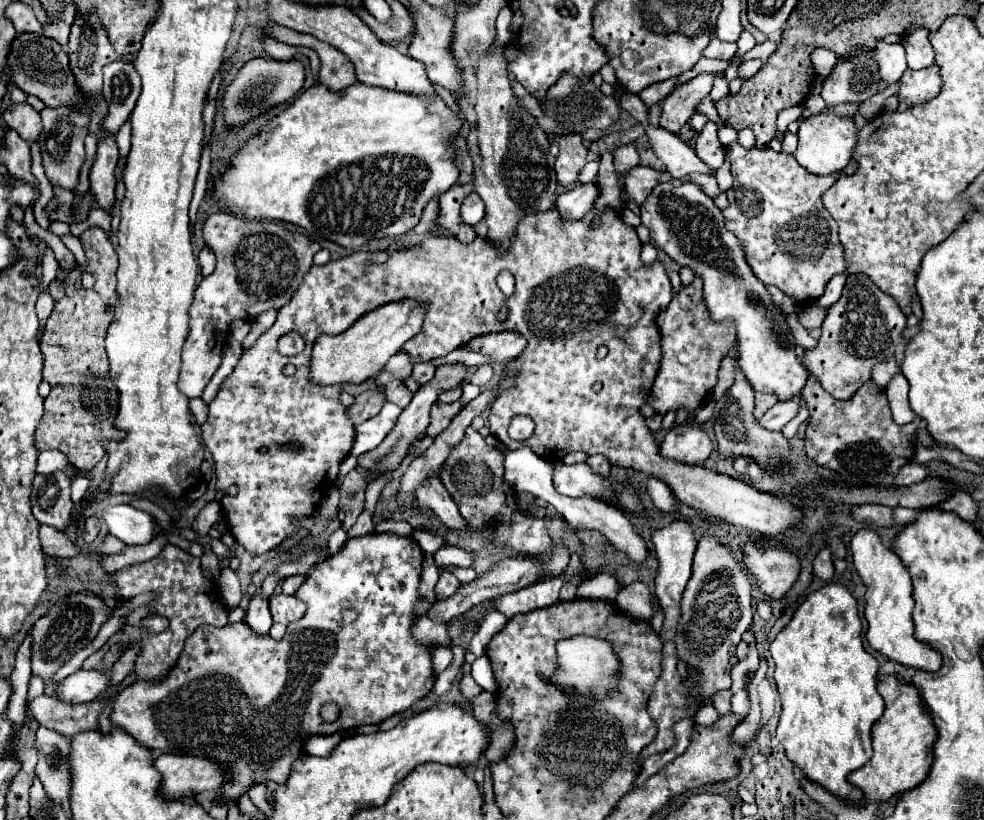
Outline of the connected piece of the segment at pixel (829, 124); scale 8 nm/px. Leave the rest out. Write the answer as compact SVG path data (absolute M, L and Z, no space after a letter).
M832 111L818 113L818 115L810 115L808 119L804 119L800 123L798 149L796 149L794 157L804 169L808 169L814 175L830 175L830 173L844 169L850 163L856 143L858 143L858 129L856 129L854 119L836 115Z

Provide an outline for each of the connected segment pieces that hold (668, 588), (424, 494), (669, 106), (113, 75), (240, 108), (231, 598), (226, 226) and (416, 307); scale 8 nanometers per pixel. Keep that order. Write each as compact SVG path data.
M674 519L666 529L660 529L652 537L656 557L658 557L658 575L656 575L656 599L664 611L664 627L662 627L662 639L670 641L676 637L678 621L680 621L680 599L684 593L684 587L690 579L690 569L692 569L692 557L696 549L696 537L694 529L688 521L684 519Z
M428 479L416 493L416 499L418 499L418 505L426 505L430 507L438 517L440 521L452 529L452 531L466 531L468 523L464 521L464 517L460 515L456 503L452 501L452 497L448 495L446 487L442 485L440 479Z
M700 73L692 81L676 87L662 105L662 117L660 117L660 127L668 129L670 133L678 135L680 129L688 123L696 107L702 103L704 97L710 95L716 73Z
M118 59L104 67L104 97L110 111L100 121L102 133L118 133L138 101L140 87L140 75L130 61Z
M252 59L248 61L236 79L224 91L224 121L228 127L244 125L248 119L264 113L266 109L288 101L304 85L304 67L300 61L270 61L270 59Z
M230 567L222 569L218 591L220 591L220 597L222 597L224 605L226 605L226 609L238 607L238 603L242 599L242 591L240 591L240 581L238 581L236 573Z
M216 213L216 215L208 217L208 221L204 223L204 241L216 253L216 269L200 281L200 285L196 287L196 293L194 293L194 303L190 307L192 323L190 323L190 335L182 349L182 371L180 371L180 381L178 381L178 389L190 399L202 397L204 387L208 385L208 381L212 379L216 369L220 367L222 347L226 343L230 323L236 319L252 321L268 309L278 311L280 307L284 307L292 299L292 293L304 281L304 275L310 271L314 253L320 251L320 245L316 241L310 241L302 233L292 233L280 223L246 221L232 213Z
M400 299L392 303L384 303L366 315L362 315L350 329L340 335L320 335L314 343L312 363L310 363L310 379L318 385L334 385L334 383L362 383L374 377L388 363L392 355L396 355L406 341L422 331L424 315L428 303L414 299Z

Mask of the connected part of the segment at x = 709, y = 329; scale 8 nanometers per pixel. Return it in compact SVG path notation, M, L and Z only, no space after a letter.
M698 277L690 287L682 287L682 291L674 295L668 309L658 315L656 323L662 333L662 363L648 403L662 415L670 409L676 411L682 405L692 413L706 401L708 389L712 389L718 381L720 361L736 343L734 325L714 323L710 319L708 309L702 303L702 281Z

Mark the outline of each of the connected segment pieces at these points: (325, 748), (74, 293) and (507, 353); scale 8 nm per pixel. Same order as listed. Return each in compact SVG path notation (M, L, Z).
M336 733L336 735L324 735L324 737L310 737L306 743L306 753L316 755L316 757L328 757L332 749L346 737L346 733Z
M100 227L84 231L80 241L90 261L86 271L96 275L96 285L90 291L82 289L78 267L68 275L62 271L58 273L58 279L66 279L66 297L54 305L40 339L40 349L44 355L44 379L50 383L52 391L44 399L44 417L36 429L36 447L38 451L60 449L68 455L72 465L82 471L90 471L104 457L100 439L122 437L122 433L114 429L118 391L110 383L108 357L104 349L106 329L116 307L118 255L110 245L106 231Z
M500 331L500 333L476 337L476 339L468 341L468 345L474 351L490 355L494 359L494 363L500 363L500 361L516 359L516 355L520 355L526 349L528 341L524 339L524 335L520 335L516 331Z

